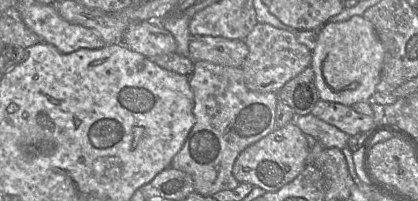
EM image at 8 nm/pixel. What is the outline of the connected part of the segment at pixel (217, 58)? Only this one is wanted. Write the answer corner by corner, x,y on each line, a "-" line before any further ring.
198,36
191,37
189,57
193,62
207,61
214,64
241,67
248,55
248,47
244,40
223,37

